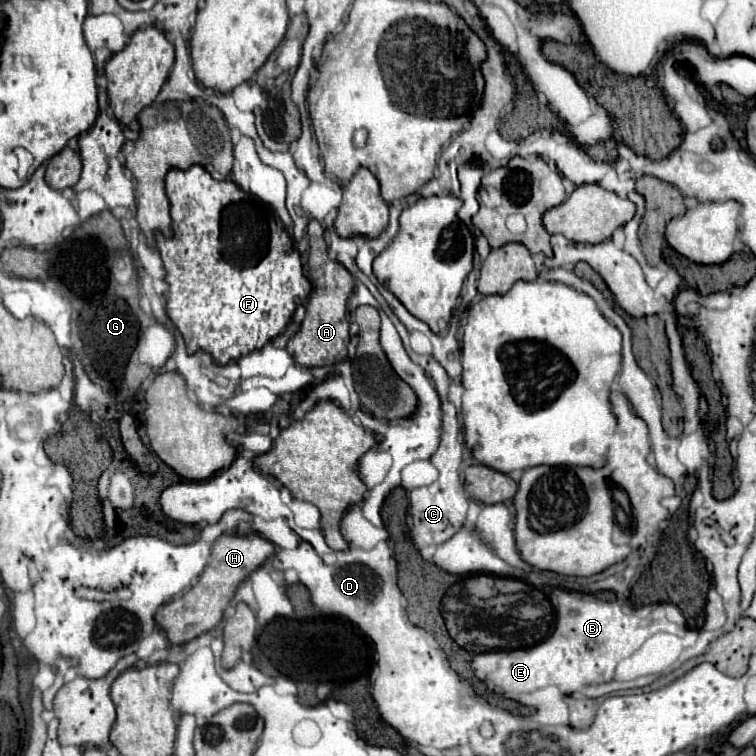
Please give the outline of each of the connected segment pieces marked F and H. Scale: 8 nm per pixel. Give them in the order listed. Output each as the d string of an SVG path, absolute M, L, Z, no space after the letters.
M201 165L185 171L171 169L165 179L165 191L171 203L173 237L157 239L157 249L169 285L165 291L167 315L181 331L189 353L205 351L217 365L227 365L261 349L287 327L297 309L297 299L303 301L311 291L311 283L303 275L301 255L287 253L293 251L293 239L267 203L245 193L235 181L217 181Z
M253 533L247 537L221 535L213 545L211 561L201 573L199 581L187 593L183 593L181 597L163 605L161 611L157 611L155 619L161 625L161 629L165 629L169 641L173 645L183 645L195 639L197 635L215 629L223 619L223 611L233 599L237 585L245 581L259 565L263 565L273 555L275 555L275 545L269 539L261 537L259 533Z

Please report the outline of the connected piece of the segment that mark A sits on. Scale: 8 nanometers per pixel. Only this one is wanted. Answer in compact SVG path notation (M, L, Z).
M311 219L307 225L309 235L309 279L313 283L313 293L307 301L307 313L301 323L301 329L287 343L287 351L293 355L293 361L303 367L321 367L335 361L347 359L349 345L349 319L347 319L347 299L353 291L351 273L339 263L333 261L327 253L327 243L323 237L323 227L319 221Z

